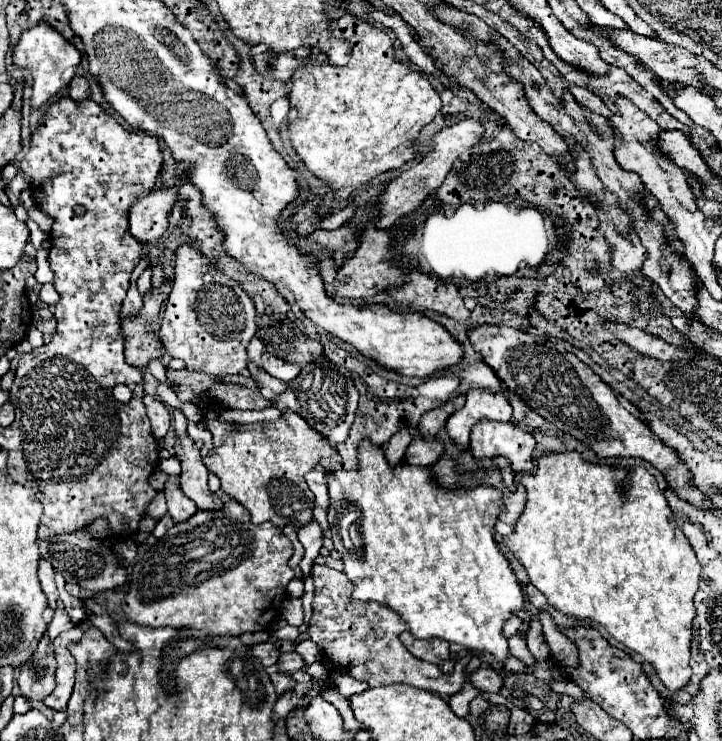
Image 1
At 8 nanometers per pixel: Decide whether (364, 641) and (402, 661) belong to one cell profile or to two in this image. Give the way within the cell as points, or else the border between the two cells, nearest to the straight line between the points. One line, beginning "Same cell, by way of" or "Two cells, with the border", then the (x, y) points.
Same cell, by way of (364, 653)

